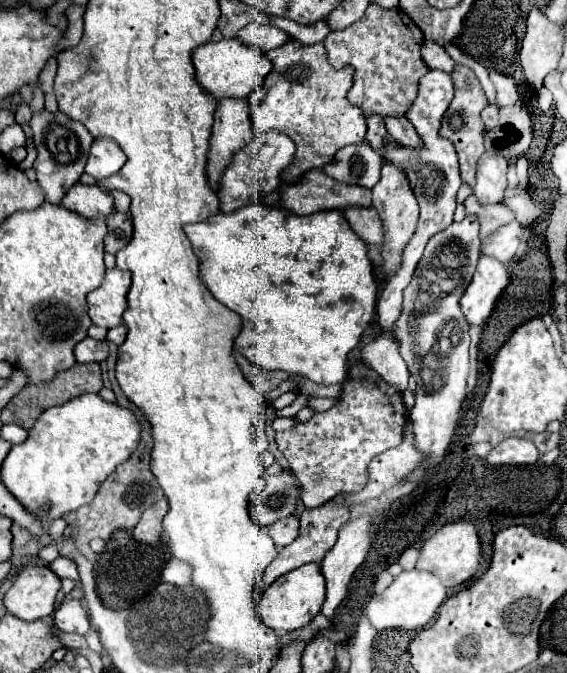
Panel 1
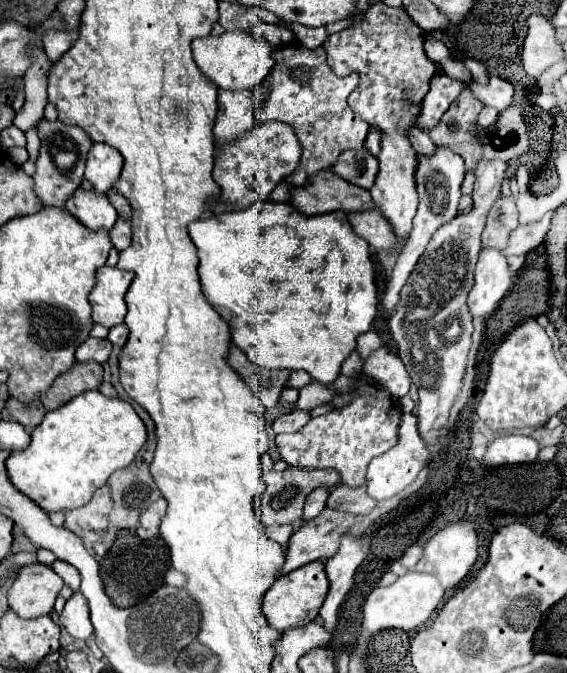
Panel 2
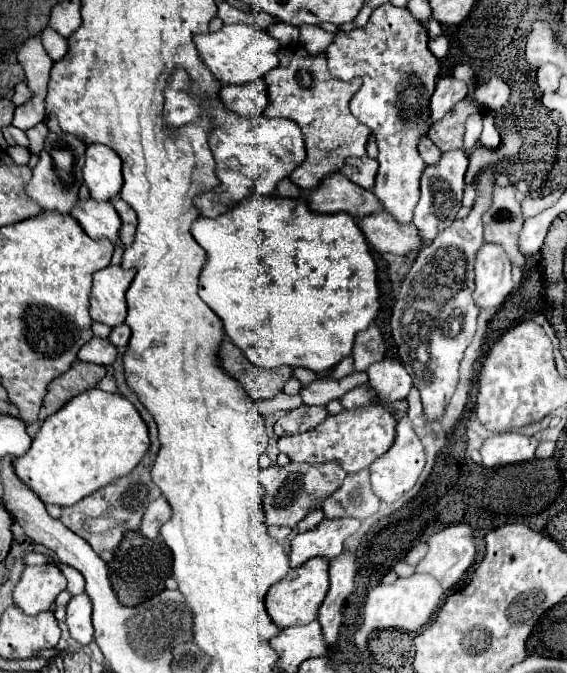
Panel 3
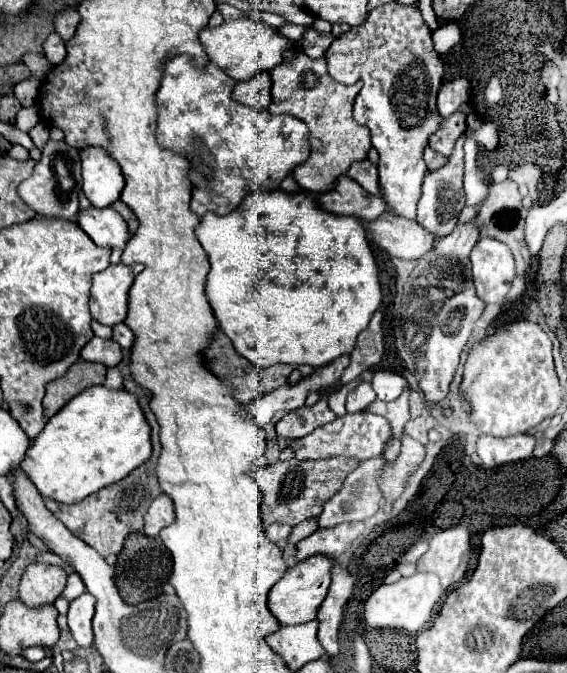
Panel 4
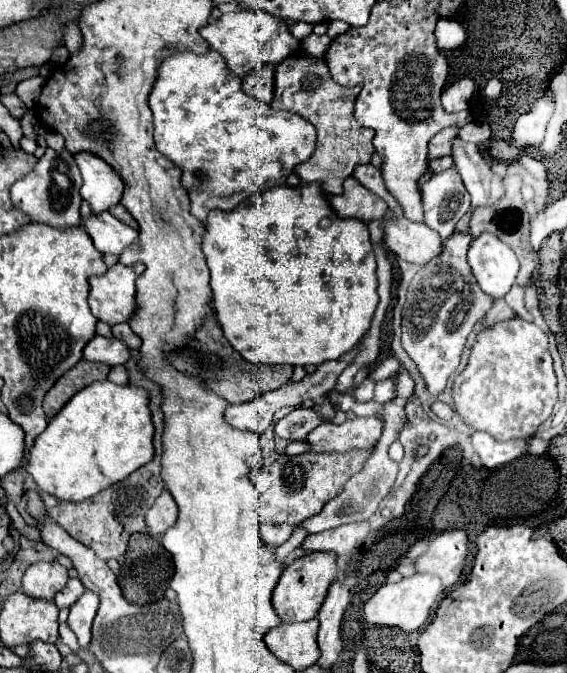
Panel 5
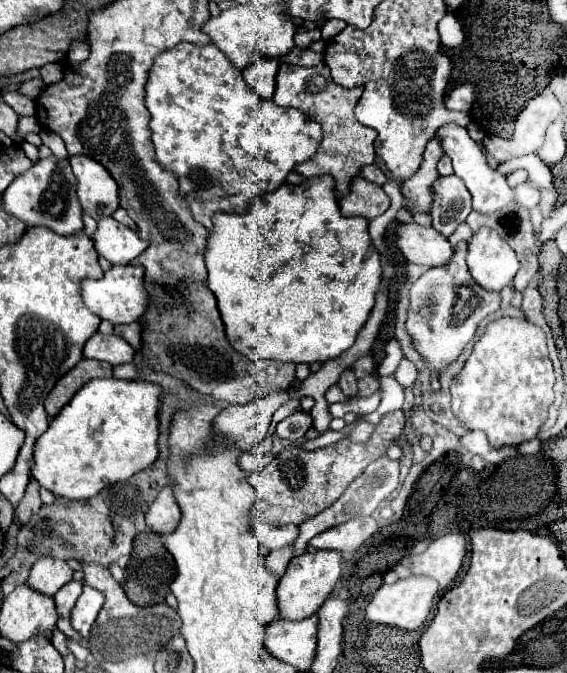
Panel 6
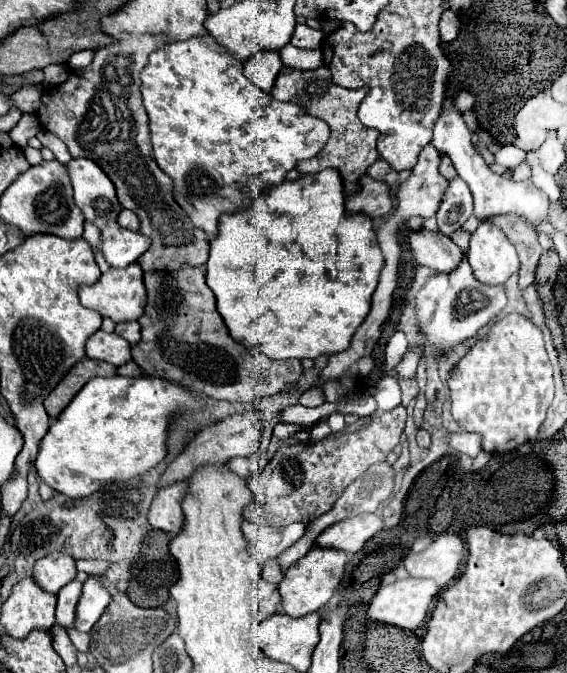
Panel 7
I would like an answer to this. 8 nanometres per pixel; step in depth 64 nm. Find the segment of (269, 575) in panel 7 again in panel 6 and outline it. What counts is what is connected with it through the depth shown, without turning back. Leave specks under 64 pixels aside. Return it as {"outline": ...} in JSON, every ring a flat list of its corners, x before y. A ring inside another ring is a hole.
{"outline":[[294,544,282,546,282,550,272,550,272,552,266,556,268,568,274,570,278,576,282,576,284,570,286,570,286,566,288,566,288,562,290,562,290,558,294,556,292,552,294,552]]}

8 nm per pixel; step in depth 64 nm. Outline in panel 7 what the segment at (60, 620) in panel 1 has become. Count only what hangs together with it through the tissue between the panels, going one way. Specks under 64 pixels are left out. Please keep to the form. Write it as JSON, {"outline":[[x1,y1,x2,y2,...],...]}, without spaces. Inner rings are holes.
{"outline":[[92,576,82,586,82,596,76,606,76,620,74,628,80,632,90,632,94,622,102,616,110,602,110,592]]}

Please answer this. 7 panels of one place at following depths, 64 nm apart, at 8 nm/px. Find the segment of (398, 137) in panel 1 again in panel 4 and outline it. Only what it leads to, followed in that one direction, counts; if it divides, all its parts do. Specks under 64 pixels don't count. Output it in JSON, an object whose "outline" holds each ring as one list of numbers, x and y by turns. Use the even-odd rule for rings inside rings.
{"outline":[[426,146,426,150,424,150,424,160,426,160,426,164,428,164,428,170,436,170,436,168,440,168,440,166,446,164,446,156,438,154,438,152,432,150,430,146]]}

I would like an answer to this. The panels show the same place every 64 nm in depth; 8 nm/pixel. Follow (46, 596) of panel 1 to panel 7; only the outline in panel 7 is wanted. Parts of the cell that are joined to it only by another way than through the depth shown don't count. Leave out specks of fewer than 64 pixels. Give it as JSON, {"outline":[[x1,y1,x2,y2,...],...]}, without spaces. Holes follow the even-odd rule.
{"outline":[[52,552,34,564,32,578,38,586,42,586,42,590,56,594,62,586,76,578,74,558,62,552]]}

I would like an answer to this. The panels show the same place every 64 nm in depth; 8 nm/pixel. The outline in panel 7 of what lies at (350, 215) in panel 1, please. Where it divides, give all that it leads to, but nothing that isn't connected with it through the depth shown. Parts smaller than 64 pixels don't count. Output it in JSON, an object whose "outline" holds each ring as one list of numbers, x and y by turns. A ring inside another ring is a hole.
{"outline":[[426,228,410,232,408,246,412,258,436,272,450,272,462,260,462,250,444,234,430,232]]}

